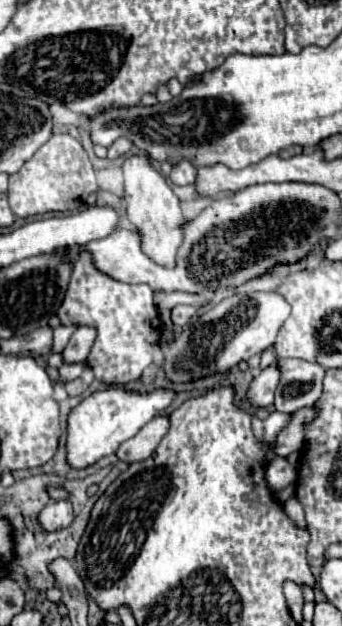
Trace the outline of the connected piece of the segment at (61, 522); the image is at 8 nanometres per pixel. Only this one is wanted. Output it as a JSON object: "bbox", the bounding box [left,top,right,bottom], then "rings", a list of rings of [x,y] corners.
{"bbox":[39,499,73,531],"rings":[[[67,499],[61,501],[51,501],[45,505],[45,509],[39,515],[39,523],[45,531],[59,531],[71,525],[73,521],[73,505]]]}

